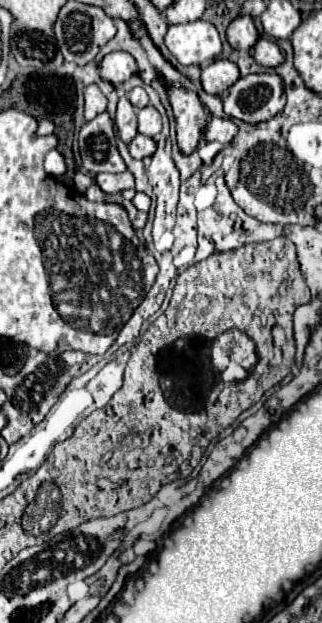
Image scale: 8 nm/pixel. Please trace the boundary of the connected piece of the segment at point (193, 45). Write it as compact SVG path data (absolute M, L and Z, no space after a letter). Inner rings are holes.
M203 19L183 25L169 25L165 45L181 65L201 65L203 61L219 57L223 49L219 31Z

